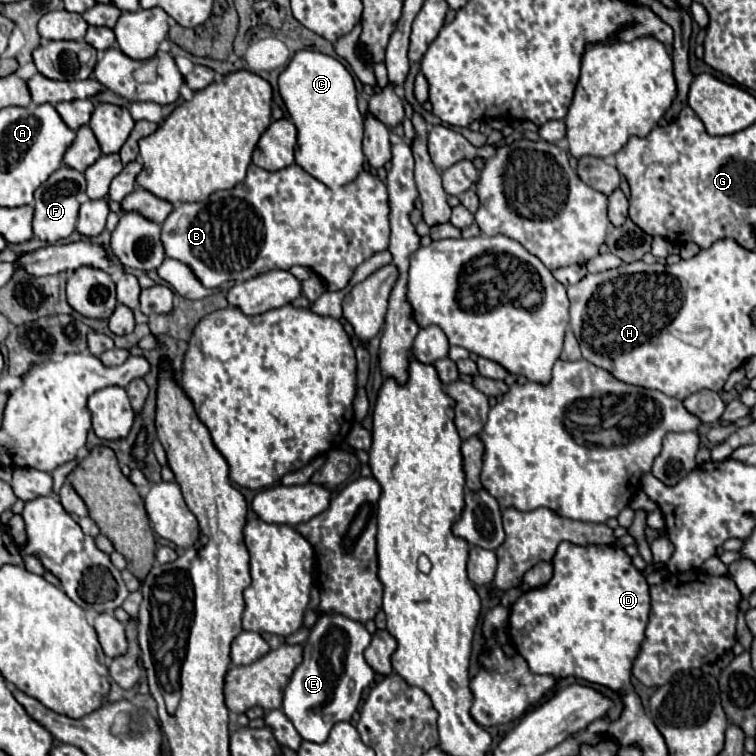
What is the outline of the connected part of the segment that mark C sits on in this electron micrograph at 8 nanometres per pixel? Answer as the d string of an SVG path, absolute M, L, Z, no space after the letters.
M299 51L279 75L279 93L285 101L291 121L297 127L297 149L295 163L301 165L309 175L327 185L329 189L343 187L351 183L365 167L365 155L361 149L363 139L363 115L357 107L357 91L351 73L335 59L319 51Z

